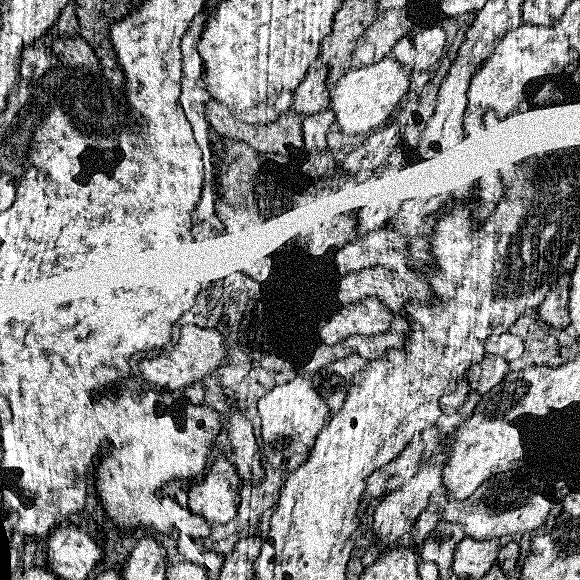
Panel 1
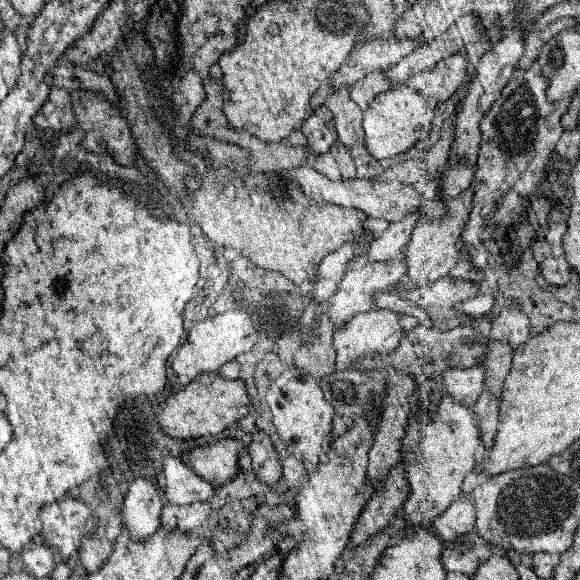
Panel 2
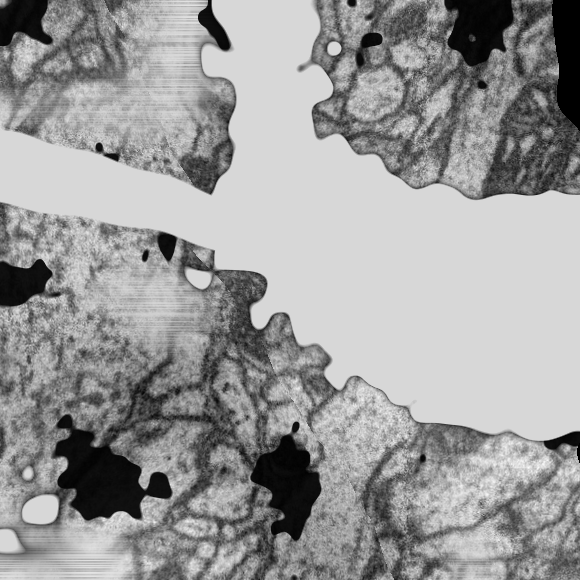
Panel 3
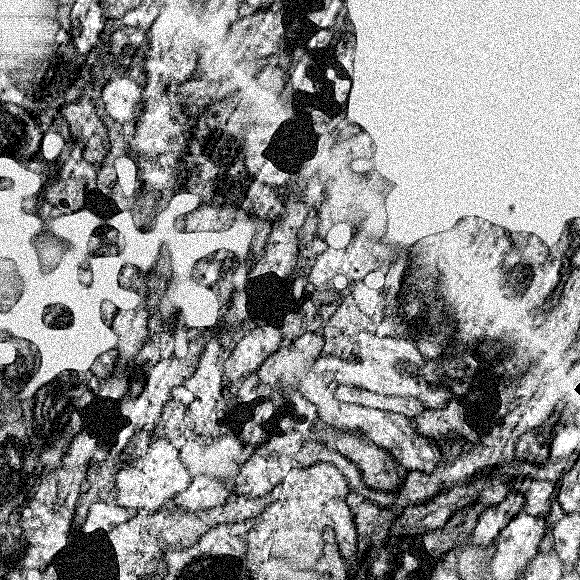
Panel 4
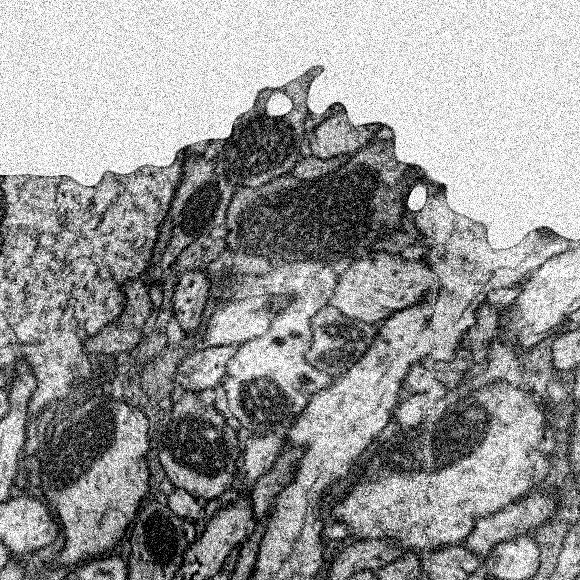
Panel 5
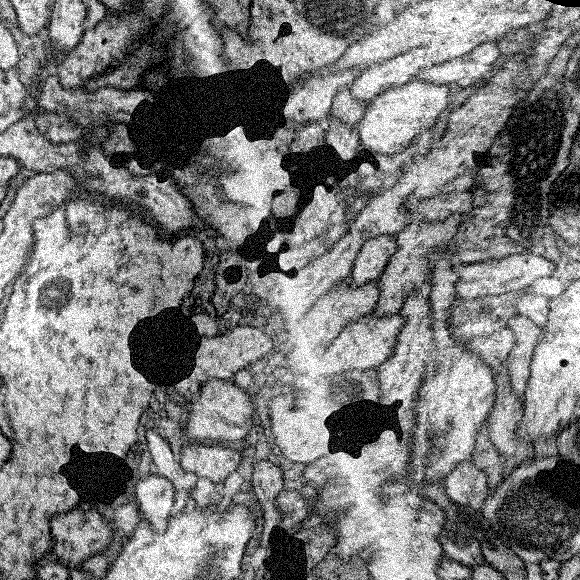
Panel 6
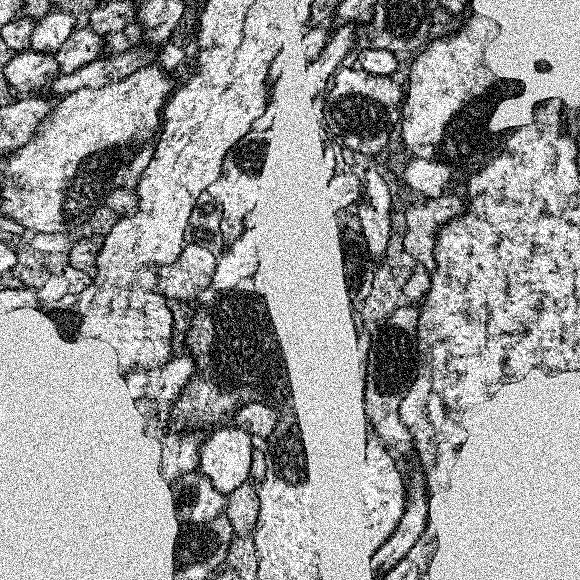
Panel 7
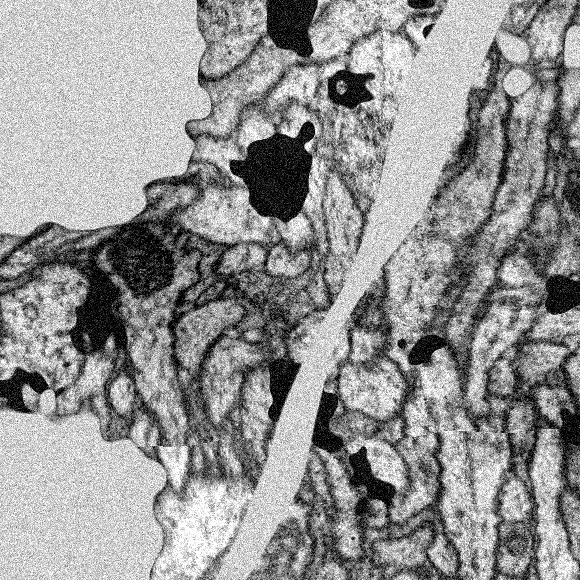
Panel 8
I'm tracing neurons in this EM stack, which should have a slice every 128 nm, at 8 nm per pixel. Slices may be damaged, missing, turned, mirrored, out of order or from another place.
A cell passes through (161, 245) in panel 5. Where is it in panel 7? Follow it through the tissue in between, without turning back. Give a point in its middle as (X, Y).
(391, 356)

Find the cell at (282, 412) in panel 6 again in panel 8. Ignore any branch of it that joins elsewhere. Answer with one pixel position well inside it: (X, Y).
(376, 460)

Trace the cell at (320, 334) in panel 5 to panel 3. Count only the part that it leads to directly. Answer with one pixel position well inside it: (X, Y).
(320, 384)

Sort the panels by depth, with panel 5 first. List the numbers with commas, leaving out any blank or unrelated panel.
5, 7, 3, 1, 2, 6, 4, 8

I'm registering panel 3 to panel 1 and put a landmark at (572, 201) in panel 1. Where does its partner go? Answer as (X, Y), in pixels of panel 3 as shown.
(555, 132)

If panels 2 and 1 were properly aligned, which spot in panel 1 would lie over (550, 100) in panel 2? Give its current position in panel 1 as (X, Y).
(529, 62)

